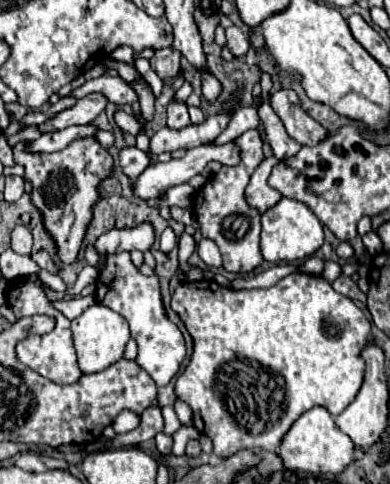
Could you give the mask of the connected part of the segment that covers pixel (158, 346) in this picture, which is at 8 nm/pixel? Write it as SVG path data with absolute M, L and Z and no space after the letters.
M128 253L108 255L106 269L100 273L96 281L96 301L120 313L128 321L130 333L138 343L136 363L156 381L156 385L166 385L184 361L186 345L180 329L166 317L158 277L140 275L138 269L132 265Z

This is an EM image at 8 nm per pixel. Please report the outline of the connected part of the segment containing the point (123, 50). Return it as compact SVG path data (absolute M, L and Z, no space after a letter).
M118 47L118 49L114 49L112 57L114 57L116 61L126 63L126 65L134 65L134 51L132 51L130 47Z

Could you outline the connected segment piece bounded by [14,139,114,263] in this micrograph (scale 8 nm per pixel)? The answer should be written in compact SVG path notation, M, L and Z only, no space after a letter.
M96 139L72 141L66 149L56 153L30 153L26 141L20 141L14 147L14 163L26 169L24 179L32 185L30 197L58 249L60 263L74 263L84 243L84 235L92 225L94 205L102 199L100 185L114 175L112 155Z

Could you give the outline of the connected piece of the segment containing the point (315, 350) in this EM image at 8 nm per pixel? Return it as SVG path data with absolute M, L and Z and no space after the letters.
M290 273L288 277L280 279L276 285L272 285L268 289L244 289L244 291L234 291L234 289L228 289L228 287L222 287L216 281L210 281L210 287L208 285L202 285L202 283L196 283L196 281L184 281L184 283L180 283L176 287L176 291L172 295L172 309L178 313L178 317L186 325L186 329L188 329L188 333L192 337L192 343L194 343L194 351L190 355L190 361L188 361L186 369L182 371L182 375L178 375L178 379L176 379L176 395L190 405L190 409L194 413L192 415L192 425L200 433L204 433L204 435L208 435L212 439L214 453L218 457L224 457L226 459L226 457L230 457L236 451L246 449L246 447L274 451L280 445L284 433L290 429L290 425L304 411L320 405L320 407L326 407L332 415L338 415L358 395L358 389L362 385L362 377L364 377L364 371L366 371L366 363L362 361L362 355L360 353L370 343L370 337L372 337L370 321L352 303L350 297L334 291L332 285L324 277L314 277L314 275L306 275L306 273Z

